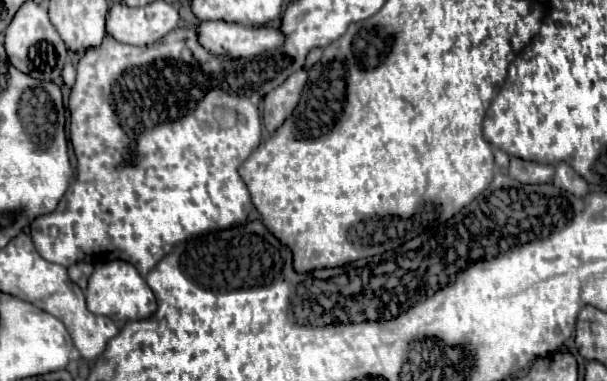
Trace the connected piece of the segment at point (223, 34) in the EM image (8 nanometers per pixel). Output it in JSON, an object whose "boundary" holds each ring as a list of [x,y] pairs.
{"boundary":[[[202,21],[196,31],[198,41],[206,51],[230,59],[256,57],[284,43],[284,35],[274,27],[244,27],[226,21]]]}

